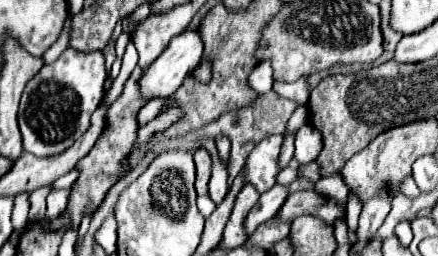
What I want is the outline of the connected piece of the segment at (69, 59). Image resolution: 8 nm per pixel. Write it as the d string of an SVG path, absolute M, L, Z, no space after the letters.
M67 47L55 63L43 65L41 71L27 83L19 105L23 149L37 157L51 157L67 151L75 139L87 131L89 117L105 93L105 77L107 69L103 51L85 53Z

